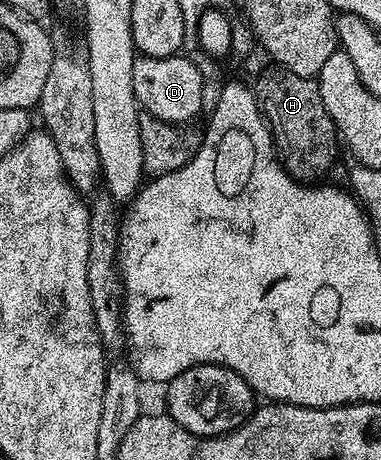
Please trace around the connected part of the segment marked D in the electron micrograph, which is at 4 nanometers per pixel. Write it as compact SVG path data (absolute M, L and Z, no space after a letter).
M184 54L174 56L140 56L134 62L134 94L136 103L147 115L168 124L184 126L204 108L204 76Z

